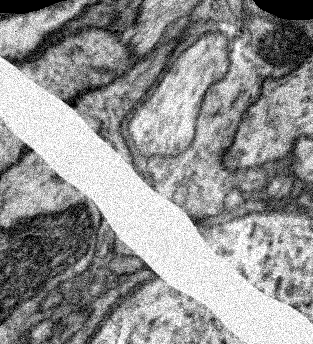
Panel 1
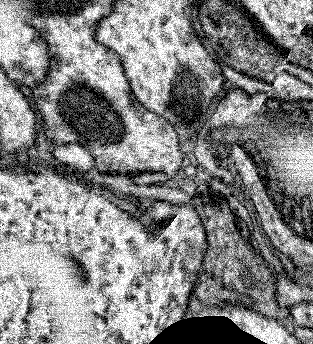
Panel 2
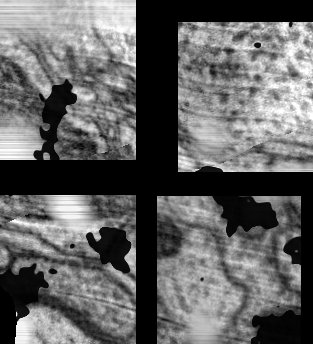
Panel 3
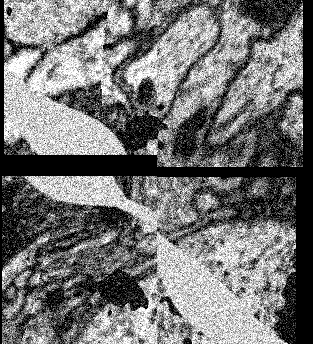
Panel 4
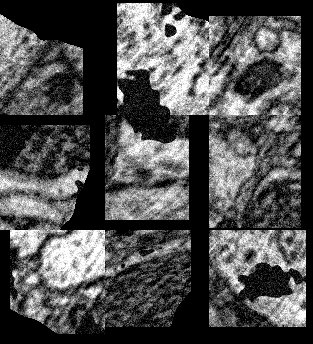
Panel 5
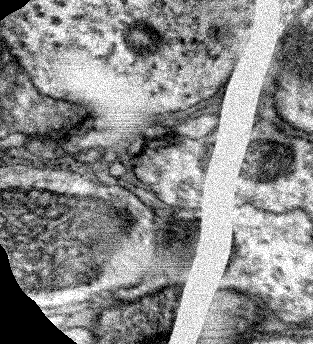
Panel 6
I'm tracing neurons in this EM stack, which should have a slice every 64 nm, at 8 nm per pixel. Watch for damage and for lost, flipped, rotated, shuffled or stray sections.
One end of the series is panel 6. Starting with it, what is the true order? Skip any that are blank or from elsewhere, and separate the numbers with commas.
6, 2, 3, 5, 4, 1

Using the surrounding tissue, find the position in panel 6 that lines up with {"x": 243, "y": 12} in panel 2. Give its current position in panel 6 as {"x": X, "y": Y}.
{"x": 230, "y": 342}

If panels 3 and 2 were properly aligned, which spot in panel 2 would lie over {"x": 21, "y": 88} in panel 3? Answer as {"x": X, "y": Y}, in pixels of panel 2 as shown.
{"x": 277, "y": 196}

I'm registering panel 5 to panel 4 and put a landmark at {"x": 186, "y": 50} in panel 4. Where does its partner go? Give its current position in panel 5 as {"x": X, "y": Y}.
{"x": 70, "y": 251}

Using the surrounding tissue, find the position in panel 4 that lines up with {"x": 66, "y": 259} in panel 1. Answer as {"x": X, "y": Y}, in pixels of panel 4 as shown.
{"x": 76, "y": 236}

